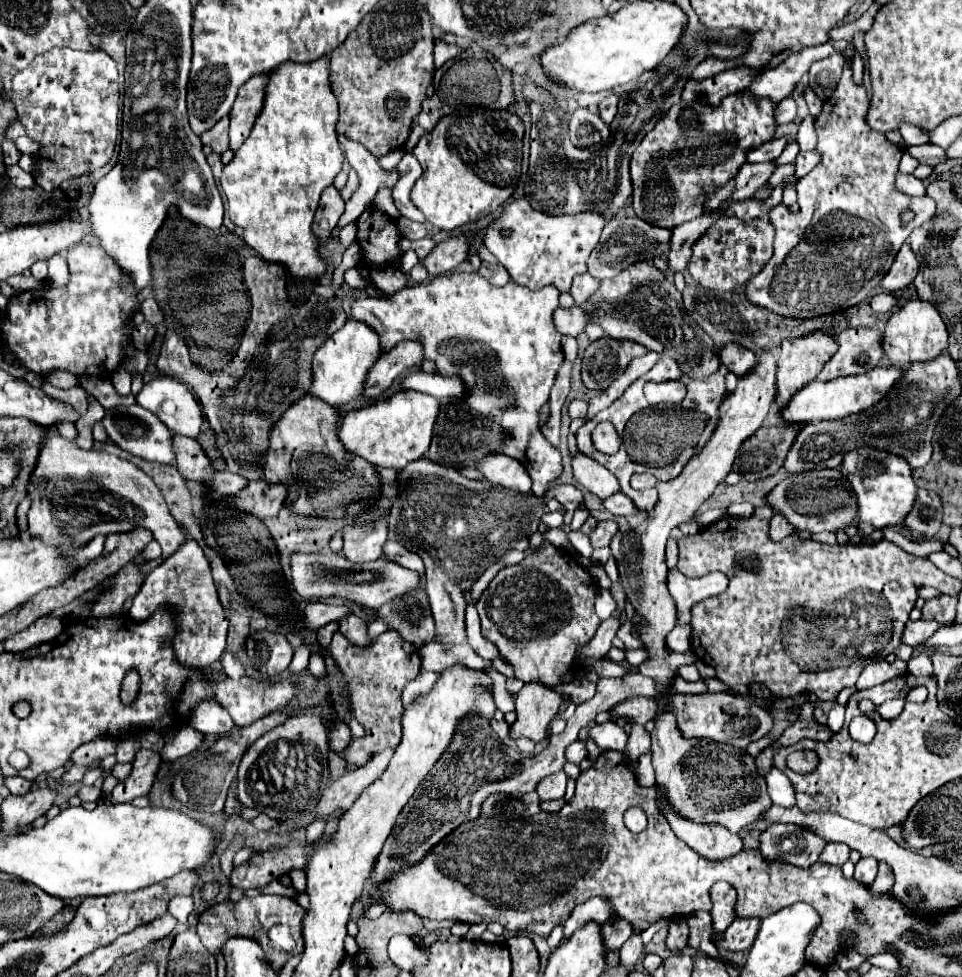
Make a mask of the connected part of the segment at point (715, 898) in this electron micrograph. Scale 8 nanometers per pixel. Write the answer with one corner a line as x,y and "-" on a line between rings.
732,886
726,888
716,888
712,894
712,918
714,918
714,932
724,932
724,928
728,928
728,924
732,922
732,918
736,918
734,914
734,904
736,904
736,892

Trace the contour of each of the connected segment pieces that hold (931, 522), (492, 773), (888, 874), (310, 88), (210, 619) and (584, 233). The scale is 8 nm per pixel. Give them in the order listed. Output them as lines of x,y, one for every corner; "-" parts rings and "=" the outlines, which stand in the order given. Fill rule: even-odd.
920,488
910,514
904,518
904,526
908,530
920,532
924,538
934,538
942,526
940,498
934,492
=
628,672
622,678
600,678
594,698
578,704
574,716
568,718
566,730
562,734
552,734
548,748
538,756
514,756
510,746
504,746
504,742
492,730
490,720
480,718
478,714
464,718
464,722
456,726
456,738
452,738
448,750
444,750
432,772
422,780
420,788
412,794
410,802
398,814
392,834
384,842
382,854
378,854
374,862
372,882
386,882
402,868
422,862
424,856
460,824
476,820
488,796
536,790
540,778
564,768
566,746
578,740
582,726
590,724
598,712
608,712
612,706
632,696
656,696
656,682
634,672
=
881,861
878,865
876,880
872,882
870,890
872,890
874,894
884,894
884,892
888,892
888,890
892,888
894,880
894,874
890,866
887,863
=
320,58
320,60
314,60
310,64
296,64
296,62
284,62
282,66
278,66
276,70
272,70
270,74
270,82
266,86
266,98
264,98
264,108
260,112
260,116
256,118
256,124
252,128
252,134
248,136
248,140
240,146
240,150
236,152
234,160
230,164
224,166
224,172
222,172
222,178
220,178
220,184
222,184
222,190
226,194
226,200
228,200
228,214
230,214
230,220
242,230
242,238
244,242
254,248
264,260
272,260
272,262
278,262
278,264
286,264
292,278
314,278
318,280
320,276
326,274
326,268
328,268
328,262
320,256
318,252
318,242
316,242
316,236
312,234
312,218
318,210
318,202
320,202
320,194
324,188
332,186
334,184
334,178
338,176
338,172
342,170
342,162
344,162
344,150
340,148
340,142
336,138
336,122
338,122
338,102
336,102
336,96
332,94
330,90
330,80
328,80
328,74
330,74
330,58
=
186,540
176,554
164,560
156,570
152,570
144,578
144,586
140,586
134,604
130,608
130,616
138,622
150,618
154,610
162,604
172,604
178,612
178,634
174,638
174,650
178,660
190,668
206,668
208,664
220,660
226,650
226,634
228,634
228,614
218,600
218,592
210,574
208,560
198,546
196,540
=
520,198
508,204
500,212
500,216
486,228
484,246
500,260
500,264
508,270
510,278
516,284
528,286
530,290
540,290
548,284
554,284
560,292
568,292
572,278
586,272
586,260
596,248
604,222
608,218
612,218
612,214
602,212
584,212
576,216
544,216
538,210
532,210
526,198
-
502,230
510,230
510,234
504,236

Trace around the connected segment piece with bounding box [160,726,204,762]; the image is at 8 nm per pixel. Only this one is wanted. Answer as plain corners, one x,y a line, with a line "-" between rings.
184,726
180,728
172,740
168,740
162,748
162,760
176,760
176,758
182,758
182,756
188,756
192,754
200,744
204,742
204,734
194,730
192,726

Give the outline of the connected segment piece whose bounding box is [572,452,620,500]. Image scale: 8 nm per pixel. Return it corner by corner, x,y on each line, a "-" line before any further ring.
578,452
576,458
572,460
572,468
574,468
574,478
586,490
596,494
600,500
606,500
608,496
620,492
620,484
616,476
604,466
600,466
596,460

